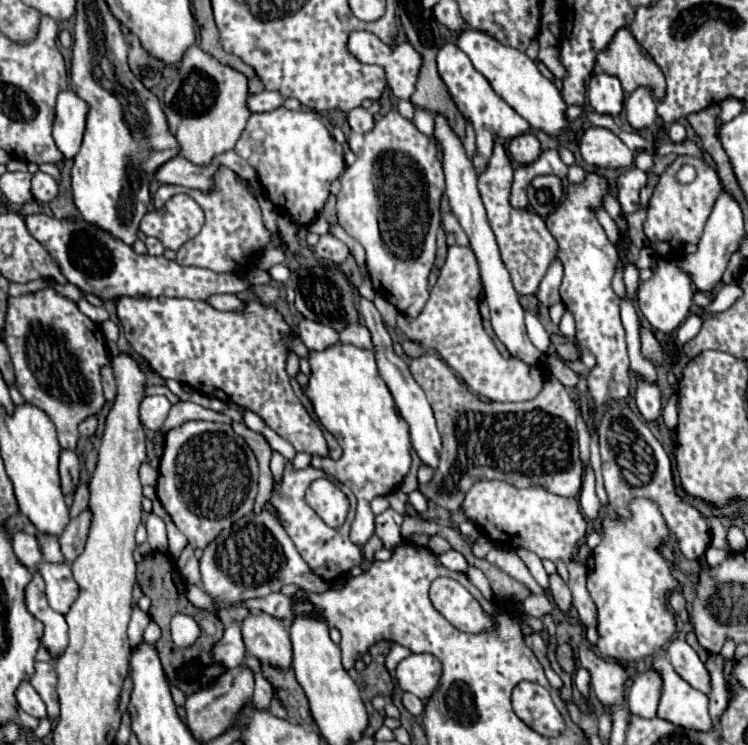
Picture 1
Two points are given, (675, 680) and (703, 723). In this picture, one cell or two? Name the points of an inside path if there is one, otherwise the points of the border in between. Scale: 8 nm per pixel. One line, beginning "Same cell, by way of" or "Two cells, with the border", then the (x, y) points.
Same cell, by way of (699, 723)

